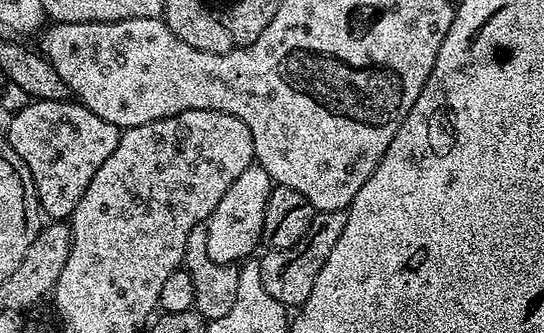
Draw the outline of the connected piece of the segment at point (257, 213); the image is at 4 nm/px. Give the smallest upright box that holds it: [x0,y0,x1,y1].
[206,162,273,265]

